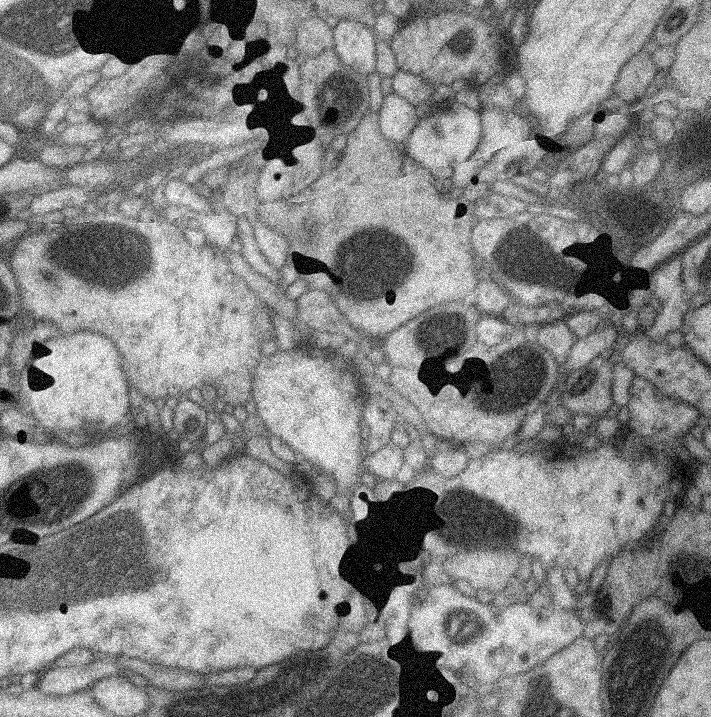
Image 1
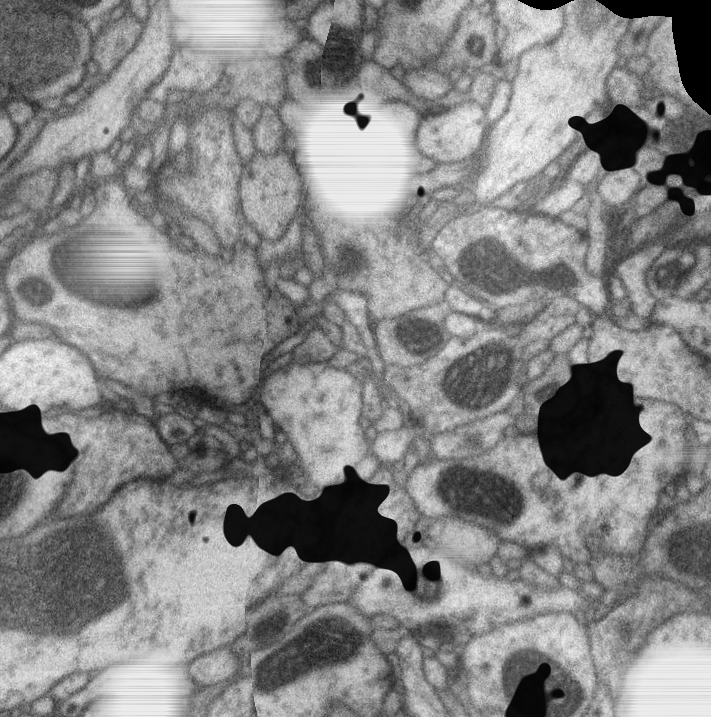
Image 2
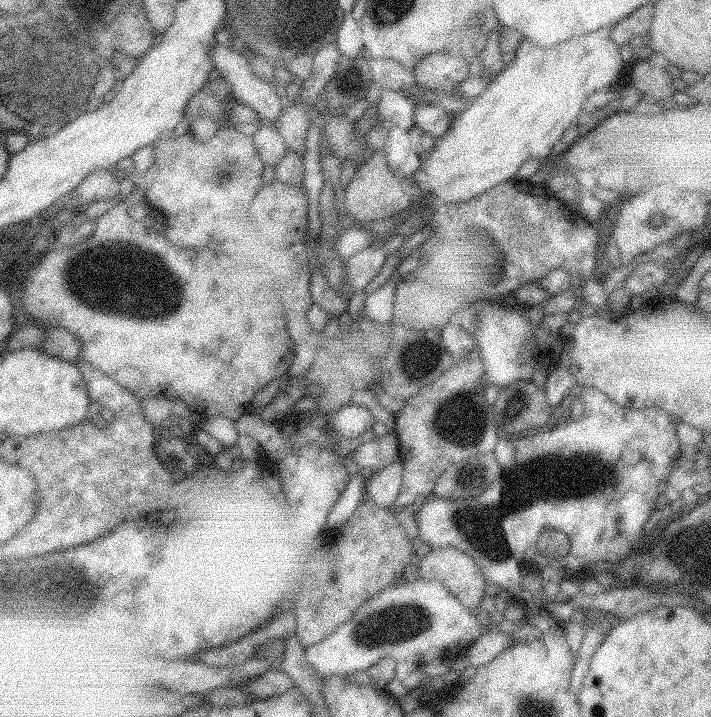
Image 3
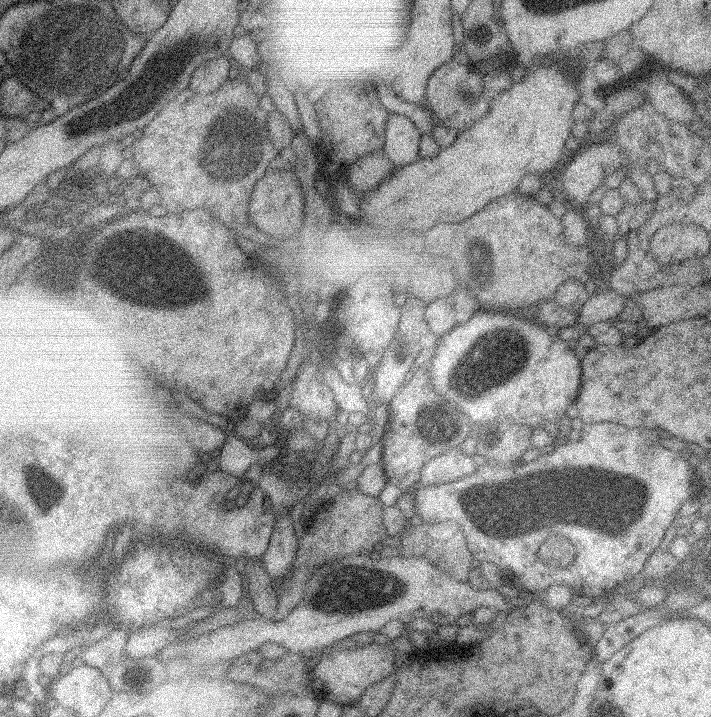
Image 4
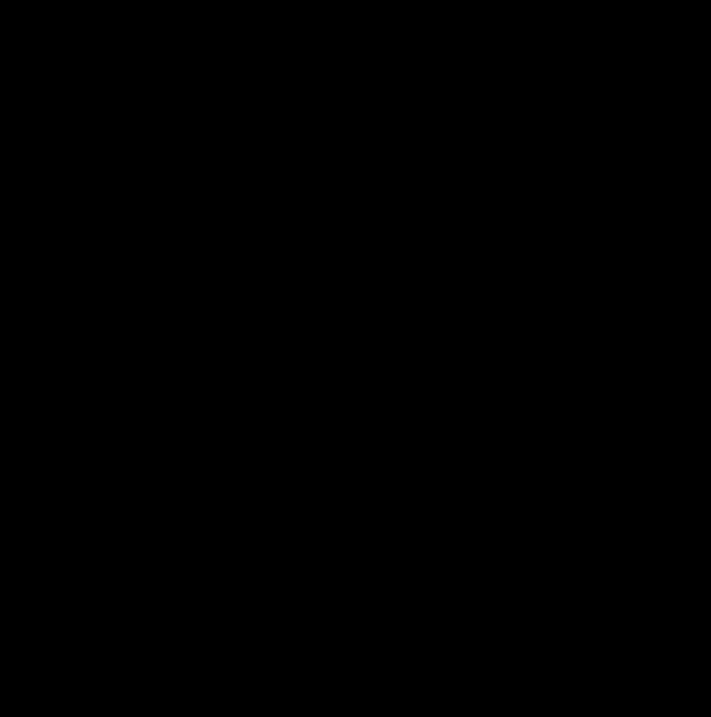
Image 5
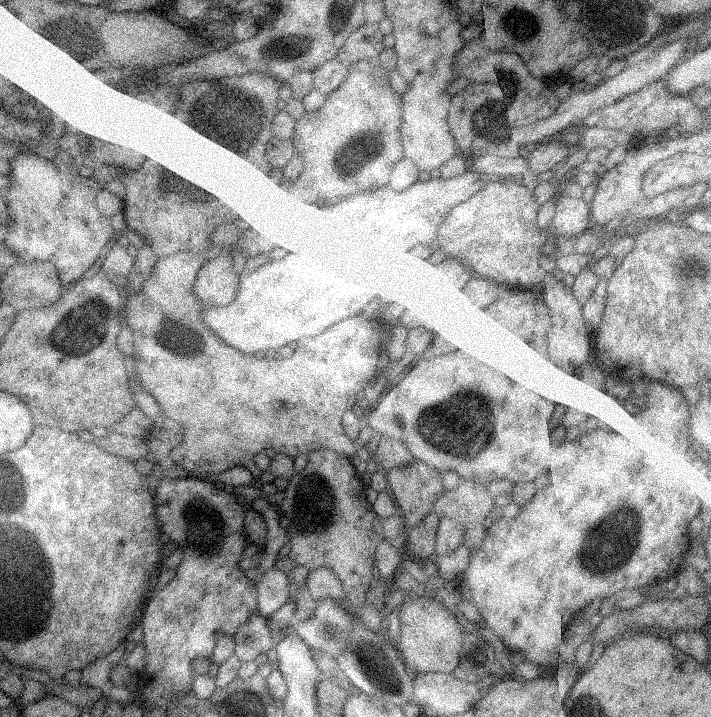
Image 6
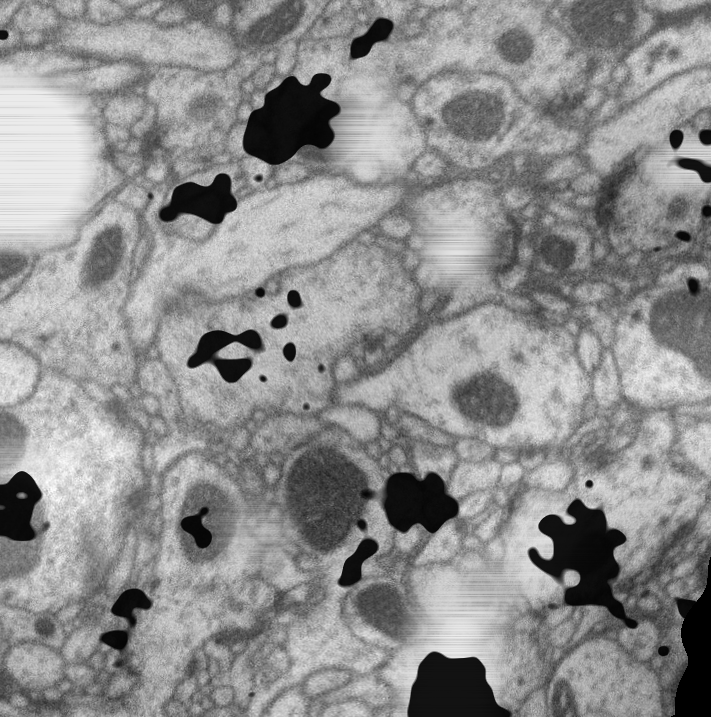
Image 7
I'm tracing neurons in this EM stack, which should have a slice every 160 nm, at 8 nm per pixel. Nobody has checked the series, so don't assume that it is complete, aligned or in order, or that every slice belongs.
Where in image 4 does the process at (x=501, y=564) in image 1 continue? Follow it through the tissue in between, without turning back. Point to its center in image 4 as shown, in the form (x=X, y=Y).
(x=441, y=543)

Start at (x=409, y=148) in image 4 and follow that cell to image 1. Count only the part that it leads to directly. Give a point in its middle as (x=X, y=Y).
(x=396, y=117)

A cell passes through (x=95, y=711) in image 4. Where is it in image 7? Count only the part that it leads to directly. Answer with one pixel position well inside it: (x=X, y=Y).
(x=33, y=667)

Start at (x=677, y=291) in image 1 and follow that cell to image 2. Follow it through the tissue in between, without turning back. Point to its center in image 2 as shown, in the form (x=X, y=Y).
(x=632, y=270)

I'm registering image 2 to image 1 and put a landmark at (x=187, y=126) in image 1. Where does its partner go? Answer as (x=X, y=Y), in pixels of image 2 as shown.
(x=183, y=107)

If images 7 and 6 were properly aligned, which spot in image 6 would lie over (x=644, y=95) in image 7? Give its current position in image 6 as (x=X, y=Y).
(x=640, y=84)

